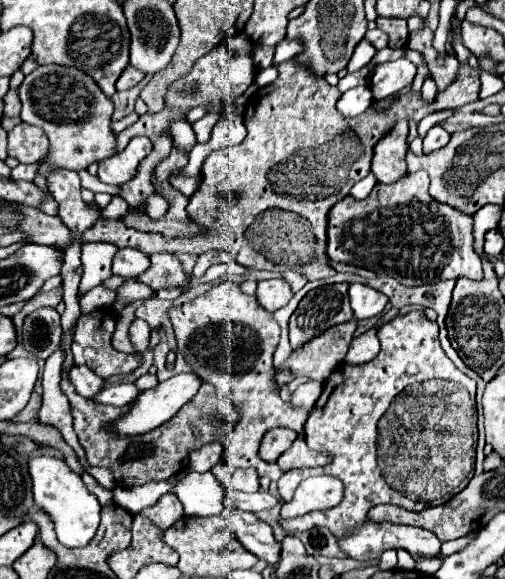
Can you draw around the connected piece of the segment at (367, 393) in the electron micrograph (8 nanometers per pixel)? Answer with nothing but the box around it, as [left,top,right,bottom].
[279,310,475,538]

